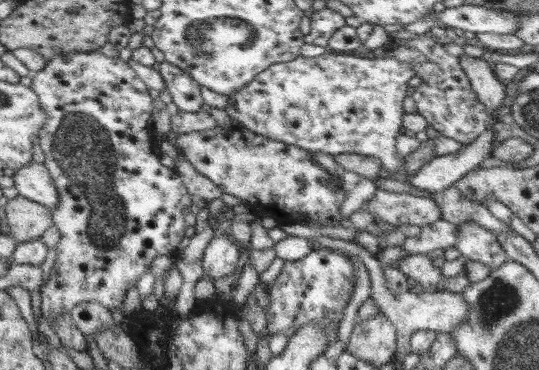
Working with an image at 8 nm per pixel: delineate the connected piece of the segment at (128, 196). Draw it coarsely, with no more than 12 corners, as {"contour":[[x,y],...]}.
{"contour":[[128,62],[31,75],[60,232],[35,297],[122,308],[191,195]]}

